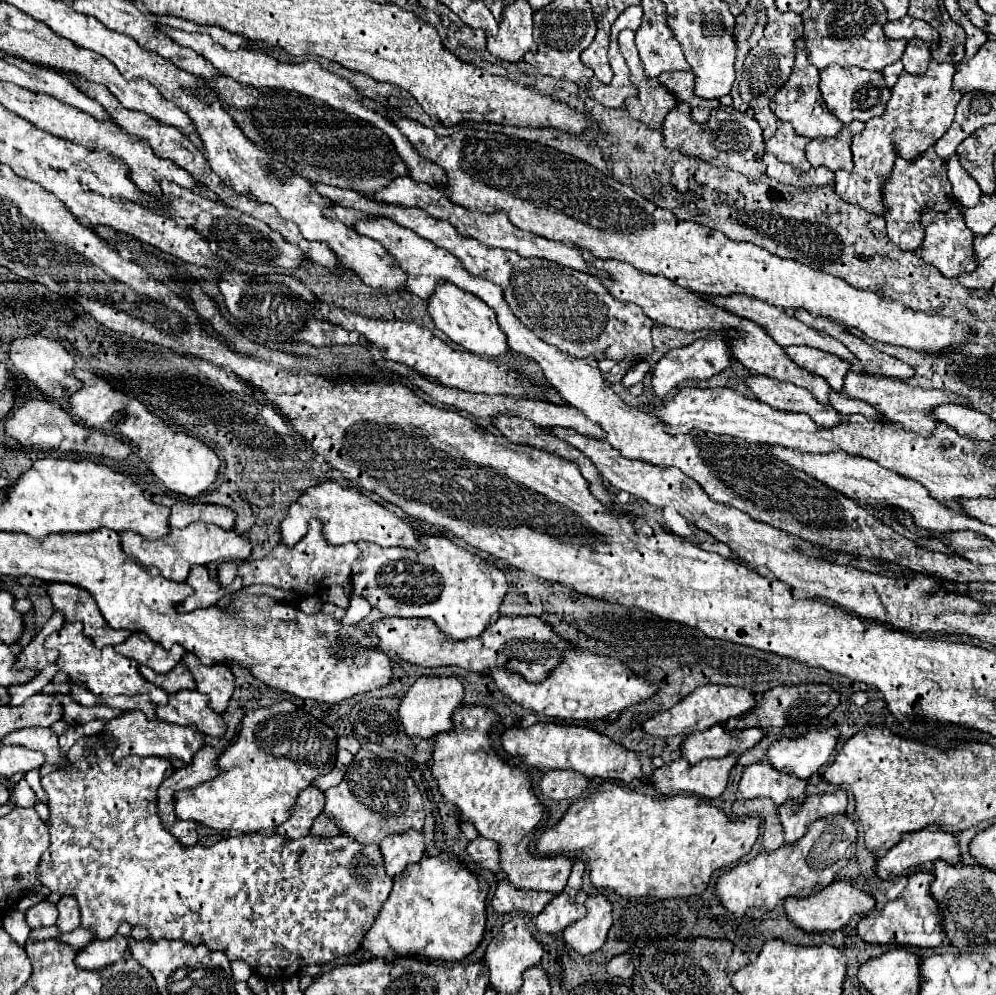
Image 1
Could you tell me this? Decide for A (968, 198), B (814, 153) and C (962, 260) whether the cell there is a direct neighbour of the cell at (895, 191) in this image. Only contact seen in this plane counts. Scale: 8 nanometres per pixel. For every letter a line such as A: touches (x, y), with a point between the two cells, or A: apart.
A: touches (950, 183)
B: apart
C: touches (921, 223)

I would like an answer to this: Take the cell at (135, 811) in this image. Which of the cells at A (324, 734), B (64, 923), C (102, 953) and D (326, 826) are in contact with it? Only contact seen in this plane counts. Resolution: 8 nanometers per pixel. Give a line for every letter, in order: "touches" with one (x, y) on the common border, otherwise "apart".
A: touches (242, 834)
B: touches (78, 906)
C: touches (106, 939)
D: touches (324, 836)

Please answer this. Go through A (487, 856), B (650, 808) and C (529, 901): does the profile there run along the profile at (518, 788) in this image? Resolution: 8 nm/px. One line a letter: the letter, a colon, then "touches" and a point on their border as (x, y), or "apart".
A: touches (498, 850)
B: touches (554, 855)
C: touches (526, 888)

